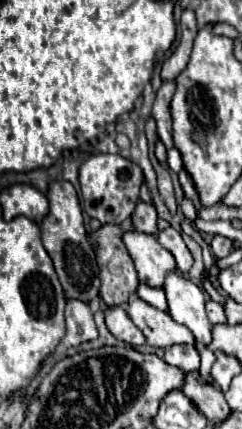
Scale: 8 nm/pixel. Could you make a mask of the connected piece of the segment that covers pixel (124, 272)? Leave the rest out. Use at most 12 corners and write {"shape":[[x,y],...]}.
{"shape":[[104,224],[98,244],[100,296],[122,306],[138,290],[134,262],[122,242],[126,224]]}

